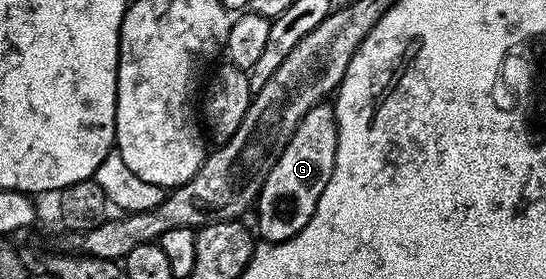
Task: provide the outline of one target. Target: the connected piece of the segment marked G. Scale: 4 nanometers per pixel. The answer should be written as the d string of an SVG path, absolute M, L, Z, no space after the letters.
M328 104L310 108L302 118L302 124L298 124L290 144L286 144L286 152L278 156L278 164L274 164L270 176L266 176L266 184L260 189L255 229L258 234L260 229L259 237L263 241L285 242L310 224L310 216L314 216L314 208L318 208L318 196L322 196L326 184L330 184L337 148L335 109Z

